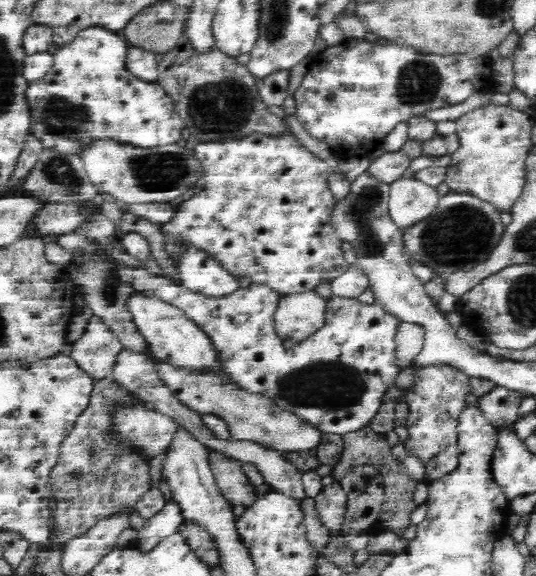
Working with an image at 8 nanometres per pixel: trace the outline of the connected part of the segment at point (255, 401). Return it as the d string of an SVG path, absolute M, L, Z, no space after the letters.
M155 362L160 379L188 409L199 414L216 415L227 421L229 435L234 440L248 440L259 443L269 450L281 453L290 451L309 451L322 443L319 429L301 420L300 417L285 412L268 398L248 393L234 382L220 379L212 372L188 373L162 362Z

